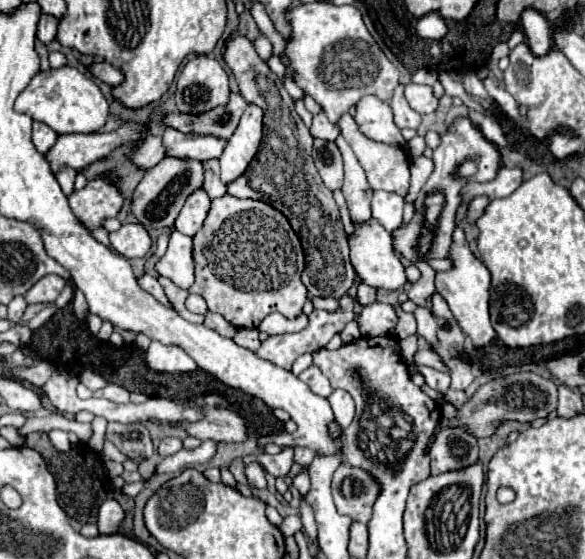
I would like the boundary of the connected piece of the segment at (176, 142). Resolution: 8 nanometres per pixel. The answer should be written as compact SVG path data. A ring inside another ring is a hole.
M166 130L164 146L168 148L168 156L178 158L196 158L196 160L210 160L220 158L226 146L224 138L214 138L212 134L182 134L180 130Z

